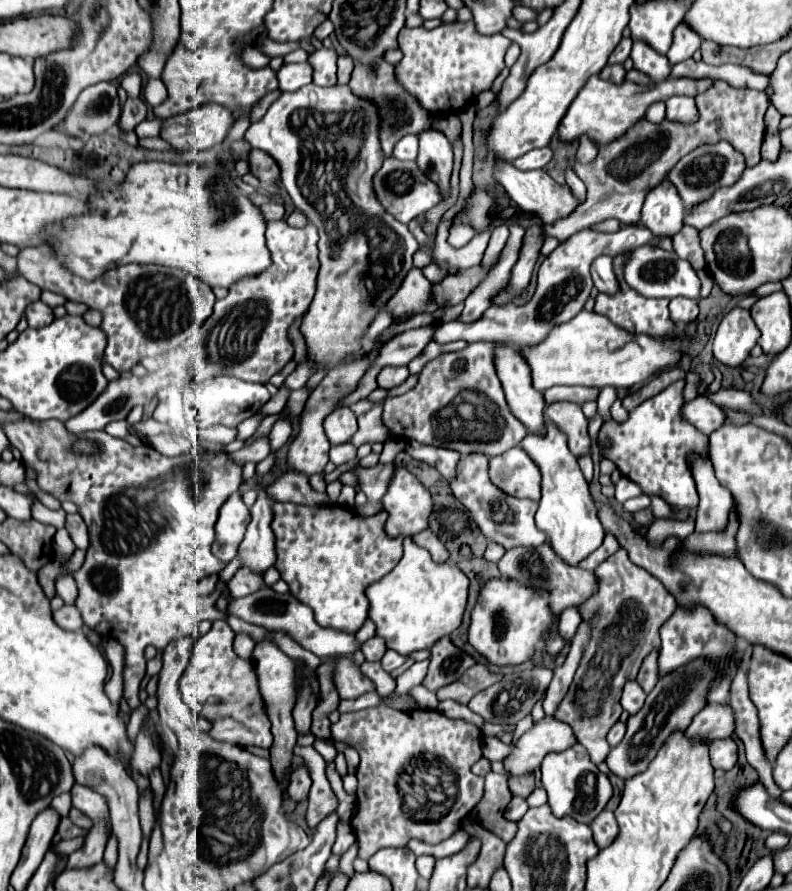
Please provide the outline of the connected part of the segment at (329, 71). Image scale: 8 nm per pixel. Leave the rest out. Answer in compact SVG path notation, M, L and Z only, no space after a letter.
M320 48L308 56L308 64L314 68L312 82L316 86L334 86L336 84L336 50Z

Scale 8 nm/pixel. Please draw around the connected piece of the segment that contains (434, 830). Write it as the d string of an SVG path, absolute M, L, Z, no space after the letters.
M376 706L342 714L340 720L330 726L330 732L334 740L360 742L360 766L356 772L358 812L352 818L352 828L356 834L358 858L362 860L368 860L388 846L406 846L414 838L426 844L444 842L462 828L462 820L484 796L484 778L470 772L470 766L482 758L482 732L466 720L450 720L436 710L402 712L390 706Z

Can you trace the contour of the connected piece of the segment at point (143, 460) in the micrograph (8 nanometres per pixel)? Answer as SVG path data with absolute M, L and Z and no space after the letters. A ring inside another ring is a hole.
M20 420L8 422L8 440L20 450L22 460L30 464L38 472L38 486L50 494L54 494L60 502L72 500L78 504L82 518L88 524L90 532L90 548L86 554L86 562L80 570L74 572L74 580L78 586L76 608L82 612L82 618L90 630L100 636L112 636L126 648L126 664L124 664L124 698L130 708L140 704L138 690L140 682L146 674L146 658L144 648L156 646L164 650L174 638L186 636L194 632L194 620L182 606L180 588L184 584L196 582L204 576L218 574L224 564L220 564L210 548L216 538L216 520L218 510L226 502L226 498L238 490L242 482L242 466L232 464L228 454L222 452L218 456L178 456L166 458L158 454L152 446L130 446L120 438L106 434L104 430L92 430L86 434L72 434L66 430L64 422L34 422ZM78 440L92 440L98 444L96 454L76 454L74 444ZM96 548L108 550L108 560L98 564L94 560Z

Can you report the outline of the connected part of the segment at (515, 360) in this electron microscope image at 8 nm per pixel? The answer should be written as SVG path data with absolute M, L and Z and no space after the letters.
M498 344L494 348L494 366L496 366L496 374L498 374L500 382L502 382L502 388L504 388L504 394L506 394L506 402L508 402L512 414L526 426L528 432L542 434L544 432L544 398L532 386L530 366L522 358L522 352L512 348L512 346L508 346L508 344Z

